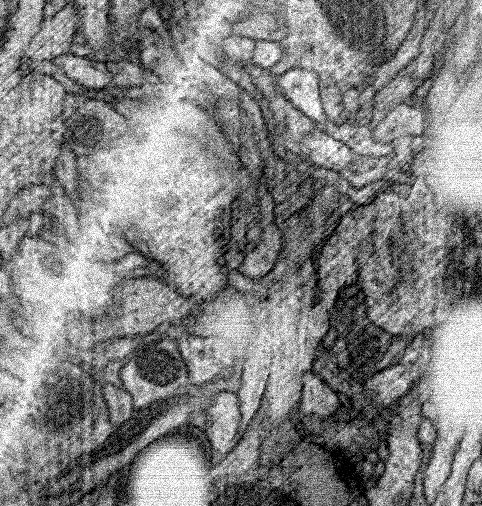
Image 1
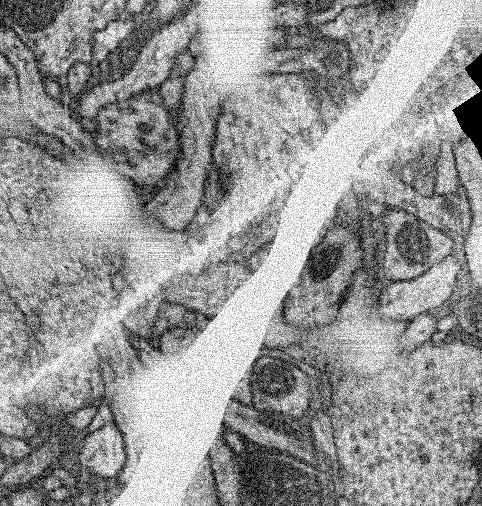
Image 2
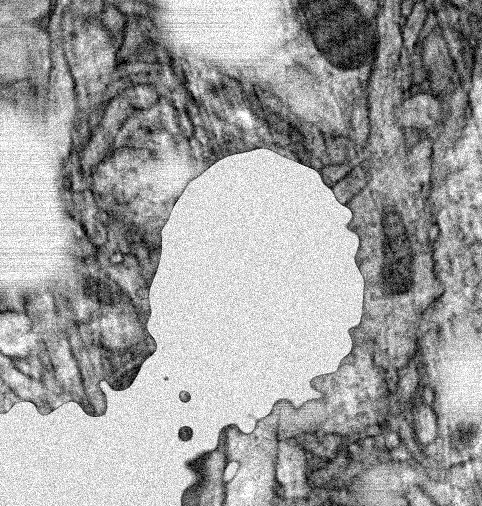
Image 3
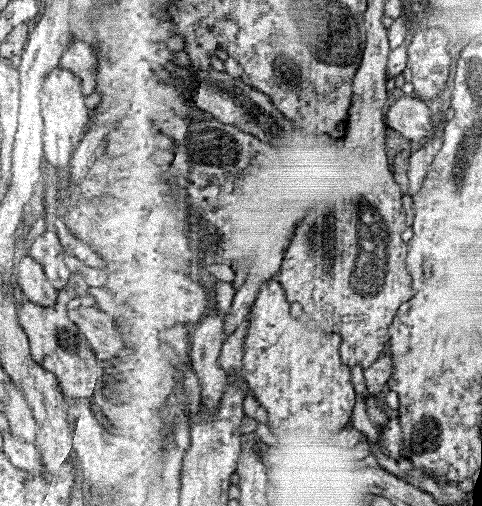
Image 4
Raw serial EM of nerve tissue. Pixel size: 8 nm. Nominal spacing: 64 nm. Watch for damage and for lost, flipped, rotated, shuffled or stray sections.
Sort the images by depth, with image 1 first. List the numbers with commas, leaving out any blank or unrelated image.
1, 2, 3, 4

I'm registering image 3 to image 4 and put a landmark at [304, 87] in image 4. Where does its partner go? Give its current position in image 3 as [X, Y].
[321, 91]

